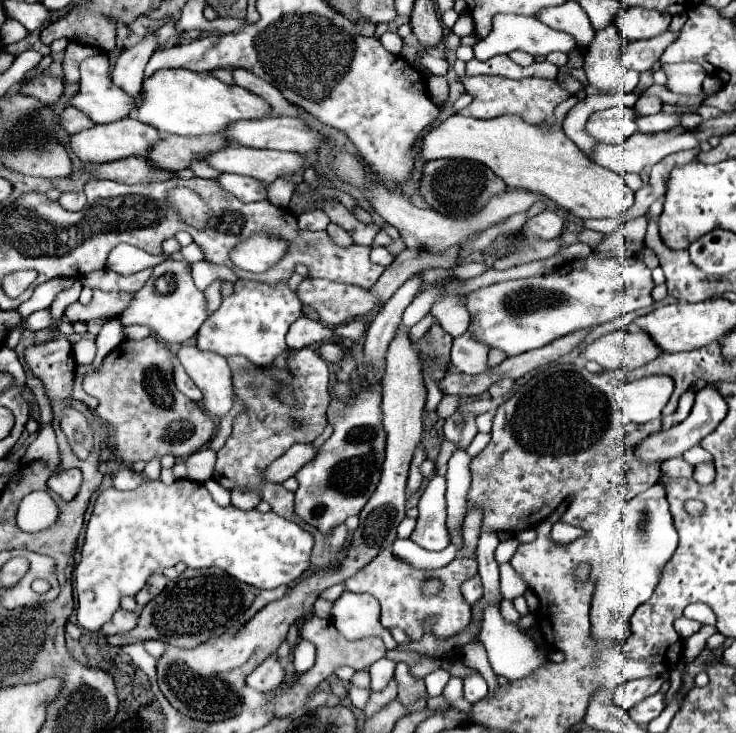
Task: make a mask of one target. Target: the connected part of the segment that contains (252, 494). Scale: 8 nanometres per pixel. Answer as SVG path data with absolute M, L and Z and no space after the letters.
M245 488L245 496L231 492L231 504L237 508L245 508L245 511L254 509L260 501L258 493L250 488Z

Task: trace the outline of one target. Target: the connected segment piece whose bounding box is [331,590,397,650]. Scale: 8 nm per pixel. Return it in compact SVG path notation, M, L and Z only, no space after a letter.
M345 590L331 610L331 620L337 630L349 640L379 636L385 642L387 650L397 648L397 642L389 630L379 622L377 600L369 594L353 594Z

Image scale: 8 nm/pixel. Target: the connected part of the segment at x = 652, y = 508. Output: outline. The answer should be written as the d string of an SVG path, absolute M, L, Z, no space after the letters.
M661 484L647 488L629 500L623 508L625 544L621 558L613 564L613 570L601 572L595 584L595 594L591 600L591 630L593 636L625 636L629 634L629 620L637 606L647 602L663 574L665 564L671 560L673 550L679 544L677 530L665 500L665 490Z

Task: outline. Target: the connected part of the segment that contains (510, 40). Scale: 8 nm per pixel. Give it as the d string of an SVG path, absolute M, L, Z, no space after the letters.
M497 14L493 18L493 30L485 40L479 40L473 50L477 60L489 60L497 54L509 54L513 50L523 50L531 56L546 57L551 52L563 52L567 55L577 48L577 42L571 34L561 32L561 30L551 30L543 22L537 22L537 18L527 18L527 16L517 16L517 14Z

